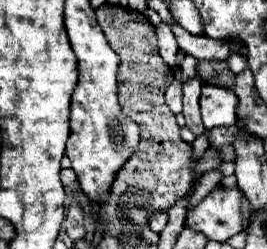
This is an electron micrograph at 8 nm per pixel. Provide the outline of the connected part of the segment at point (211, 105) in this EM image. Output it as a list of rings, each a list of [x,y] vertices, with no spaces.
[[[202,85],[200,95],[200,111],[202,111],[202,123],[206,129],[222,127],[222,125],[234,125],[236,123],[236,93],[224,87],[216,85]]]

